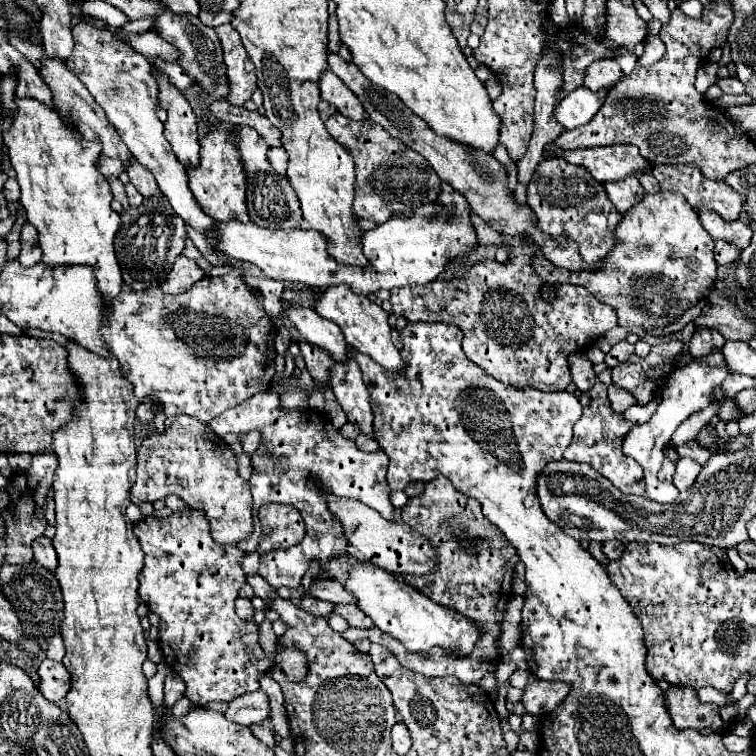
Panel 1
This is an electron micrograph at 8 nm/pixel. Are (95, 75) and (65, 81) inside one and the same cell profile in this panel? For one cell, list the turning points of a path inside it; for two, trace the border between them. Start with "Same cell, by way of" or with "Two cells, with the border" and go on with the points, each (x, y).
Two cells, with the border (63, 61), (66, 68), (70, 72), (74, 72), (84, 83), (88, 92), (94, 97), (95, 103), (106, 113), (106, 118), (114, 127)

